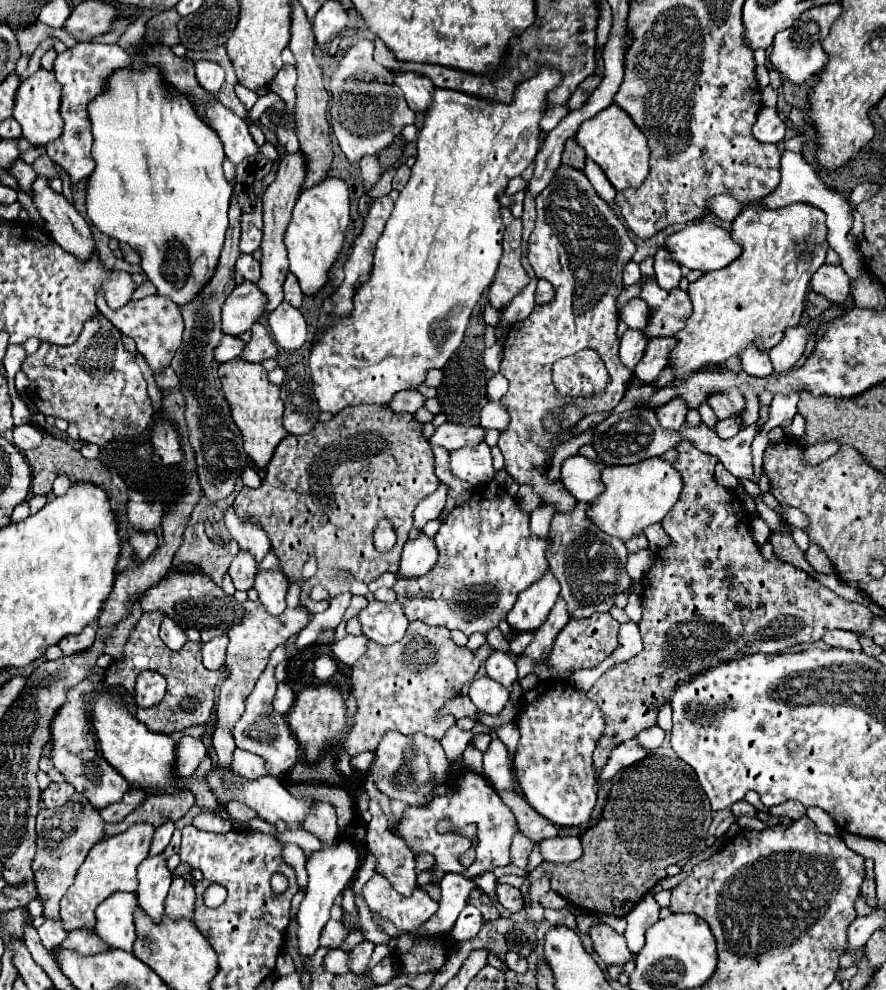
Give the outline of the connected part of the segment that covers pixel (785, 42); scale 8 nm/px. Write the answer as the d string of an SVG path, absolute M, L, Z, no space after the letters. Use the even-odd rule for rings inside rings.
M827 3L821 7L811 7L809 11L805 11L797 19L797 23L793 23L793 27L777 33L773 39L771 55L769 55L773 69L797 85L807 81L807 79L813 79L825 67L825 61L827 61L827 53L821 49L821 41L827 37L829 27L833 25L833 21L839 15L841 15L839 3Z

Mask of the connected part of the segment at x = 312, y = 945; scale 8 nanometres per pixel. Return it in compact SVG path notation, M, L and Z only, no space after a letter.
M337 839L331 845L323 845L321 851L313 853L311 859L307 861L307 873L309 873L309 885L307 885L307 893L305 899L299 905L297 911L297 941L299 941L299 959L301 959L301 967L307 971L307 959L315 955L317 947L319 947L319 935L321 929L325 927L325 923L329 921L329 911L331 905L335 901L335 897L349 885L353 873L359 867L359 851L355 849L353 843Z

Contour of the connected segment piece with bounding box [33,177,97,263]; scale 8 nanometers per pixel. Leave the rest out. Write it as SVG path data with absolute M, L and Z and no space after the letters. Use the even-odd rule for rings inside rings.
M37 177L37 181L33 183L33 201L35 201L39 213L41 213L43 219L45 219L45 229L47 229L49 237L51 237L57 245L61 245L61 249L69 251L71 255L75 255L75 257L77 257L79 261L83 261L83 263L97 253L97 245L95 245L95 241L93 241L93 235L91 235L91 229L89 229L87 221L79 215L79 211L77 211L73 205L69 205L69 203L65 201L63 195L59 195L59 193L55 193L55 191L51 191L51 189L47 187L47 179L45 179L45 177Z

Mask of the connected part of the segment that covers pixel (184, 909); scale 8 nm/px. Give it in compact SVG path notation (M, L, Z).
M175 877L165 899L165 915L169 919L193 921L193 903L195 903L193 883L187 883L183 877Z

